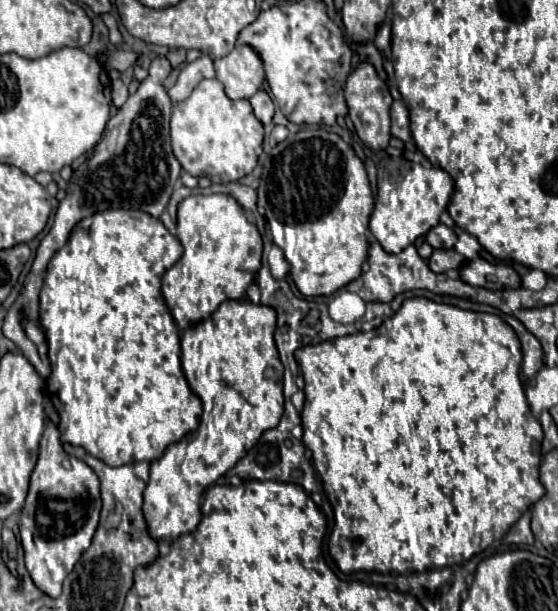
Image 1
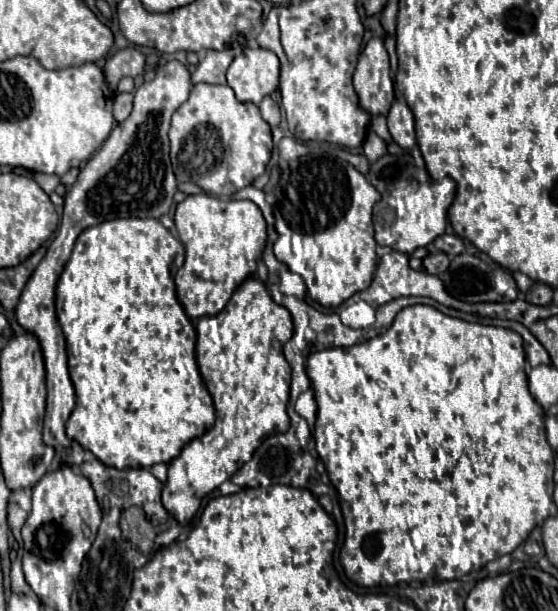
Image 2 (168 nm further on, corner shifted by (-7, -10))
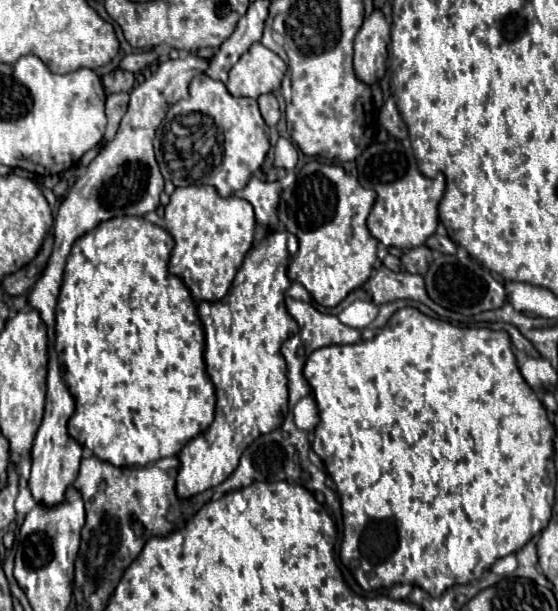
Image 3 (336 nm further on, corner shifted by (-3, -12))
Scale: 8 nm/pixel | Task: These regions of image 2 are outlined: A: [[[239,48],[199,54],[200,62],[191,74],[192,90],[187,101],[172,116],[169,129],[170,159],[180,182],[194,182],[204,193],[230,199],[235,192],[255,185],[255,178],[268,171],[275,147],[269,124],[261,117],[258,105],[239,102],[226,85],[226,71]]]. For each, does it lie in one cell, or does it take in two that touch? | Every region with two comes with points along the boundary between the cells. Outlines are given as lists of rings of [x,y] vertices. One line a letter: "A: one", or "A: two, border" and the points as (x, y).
A: two, border (192, 85), (199, 82), (221, 83), (225, 85)

